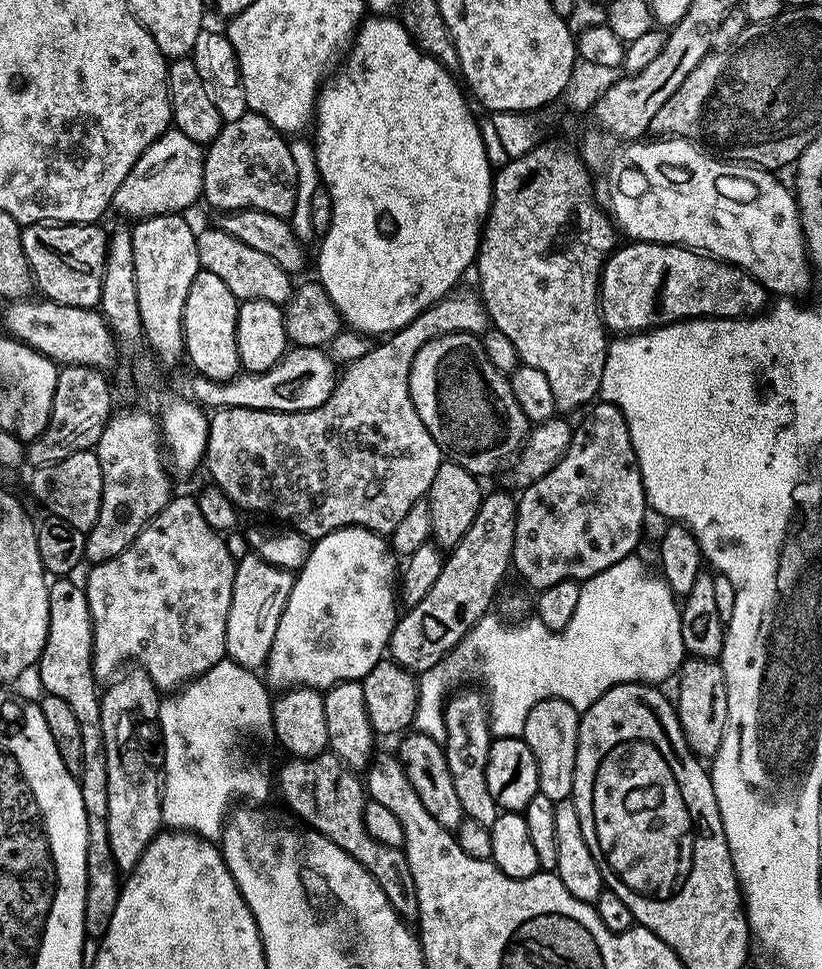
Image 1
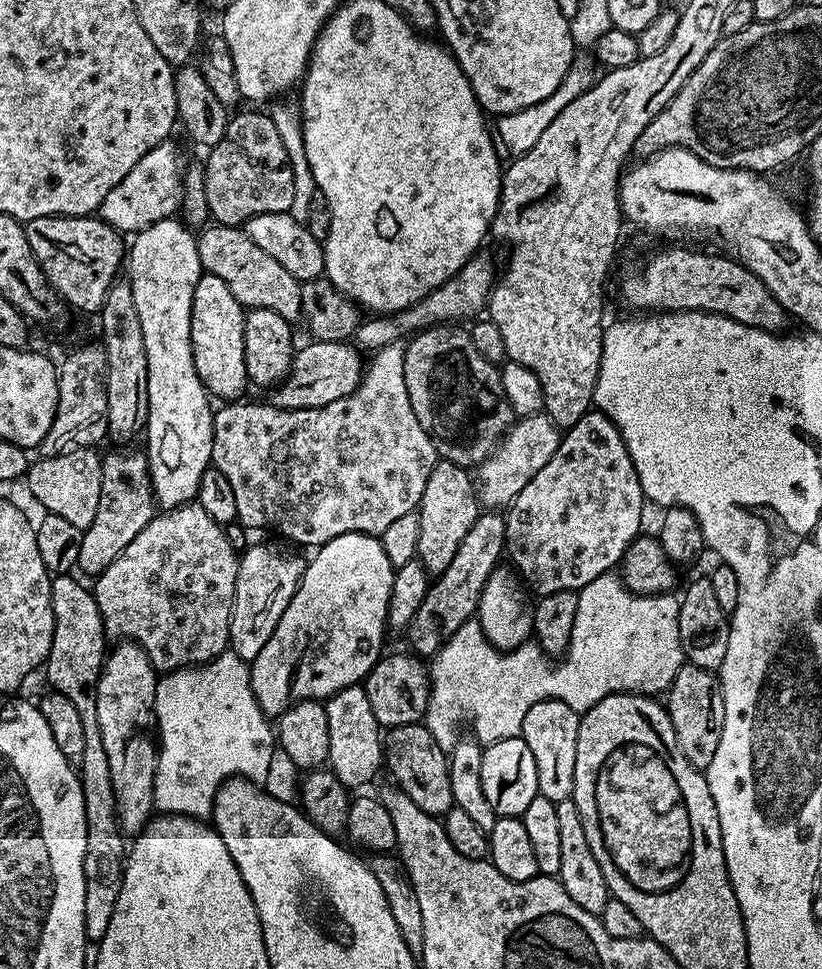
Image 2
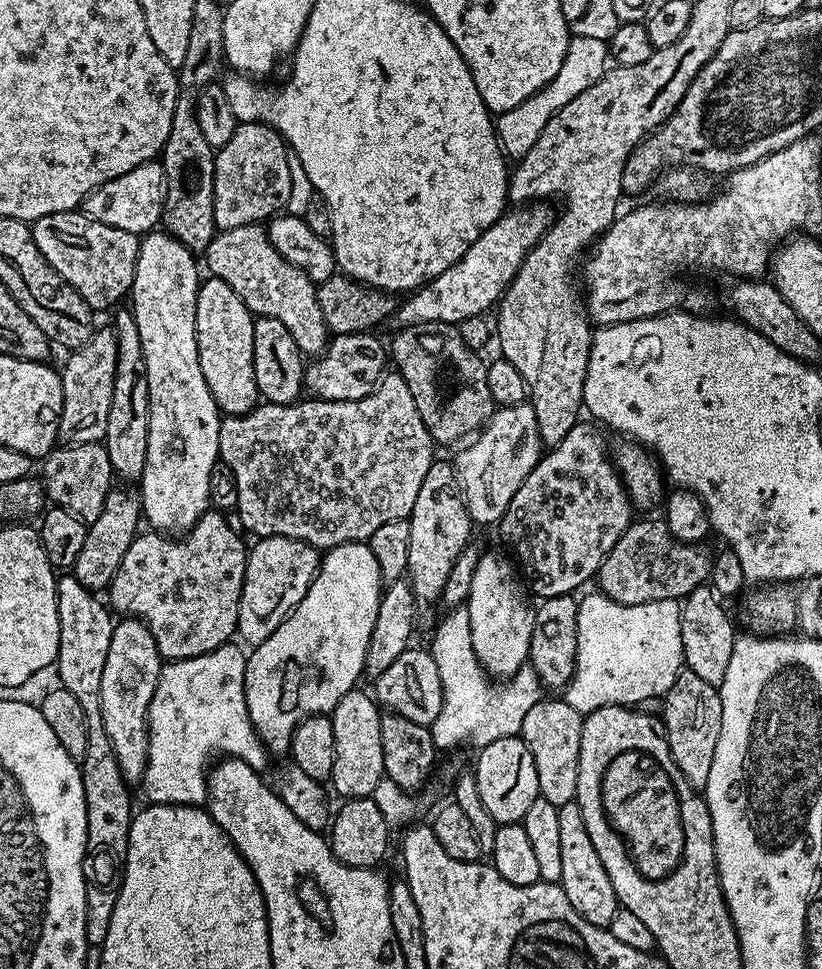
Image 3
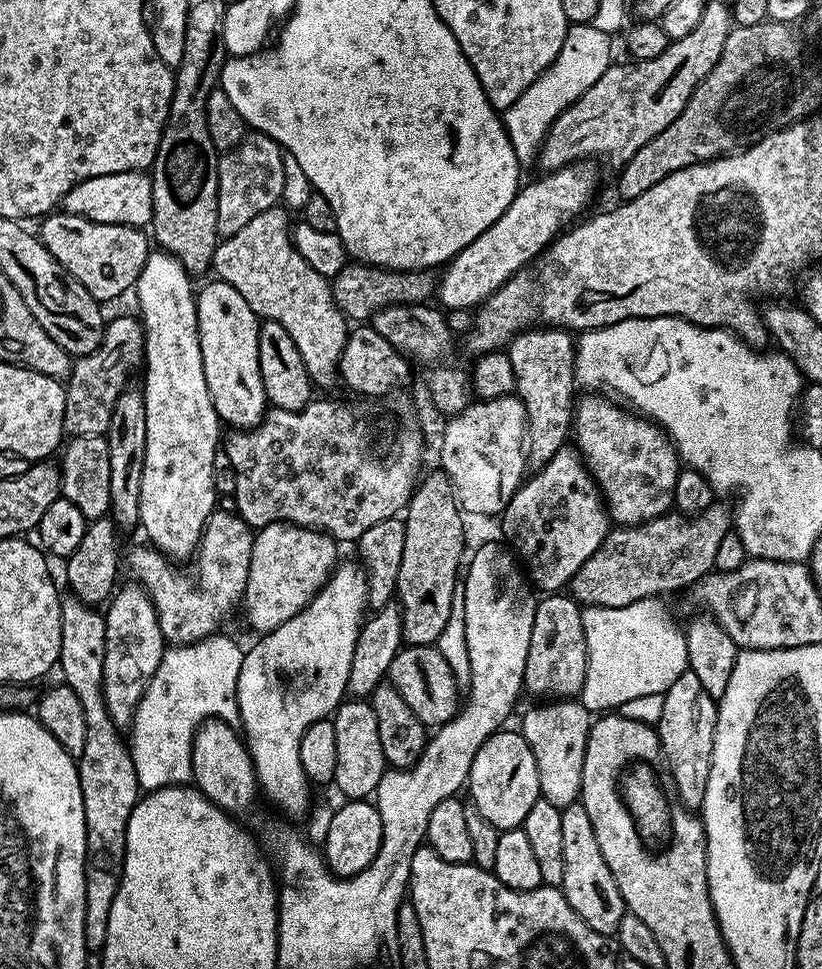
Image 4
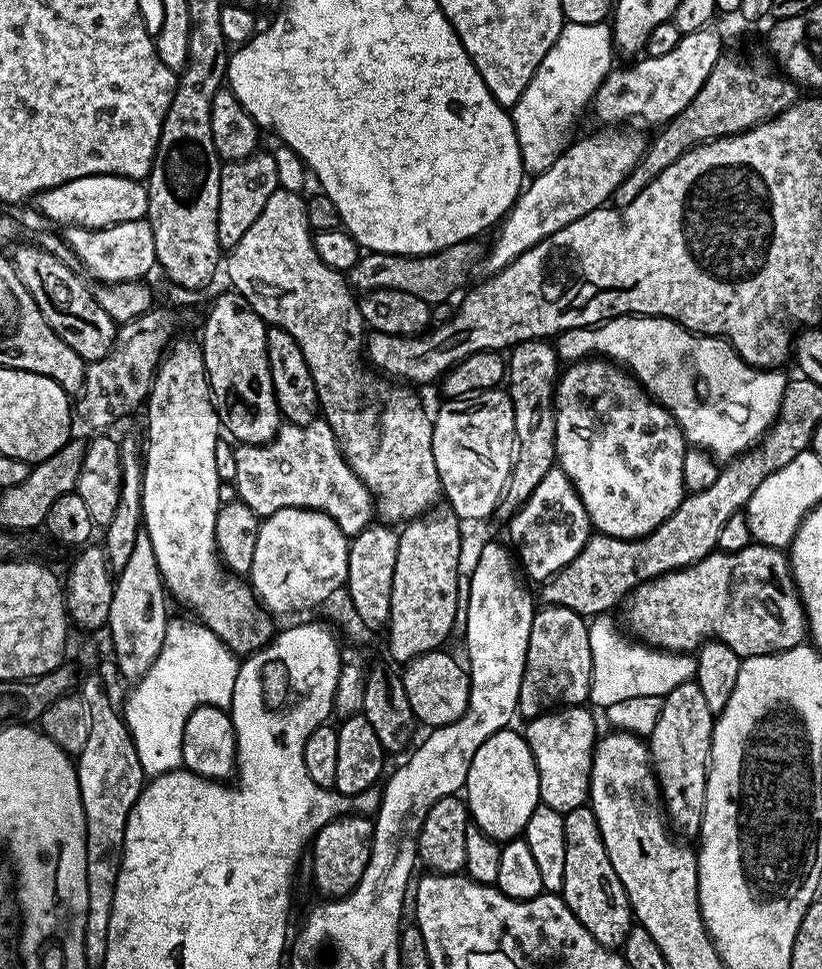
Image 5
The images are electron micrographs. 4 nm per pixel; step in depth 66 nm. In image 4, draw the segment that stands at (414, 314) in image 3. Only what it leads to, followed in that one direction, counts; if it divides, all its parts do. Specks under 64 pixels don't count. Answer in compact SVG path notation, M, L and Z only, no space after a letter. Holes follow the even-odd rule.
M573 162L549 171L533 184L525 183L514 202L506 206L502 218L448 261L443 269L444 277L441 275L438 280L439 307L444 310L475 309L491 298L512 275L529 267L591 202L596 192L596 172L590 165L588 162Z

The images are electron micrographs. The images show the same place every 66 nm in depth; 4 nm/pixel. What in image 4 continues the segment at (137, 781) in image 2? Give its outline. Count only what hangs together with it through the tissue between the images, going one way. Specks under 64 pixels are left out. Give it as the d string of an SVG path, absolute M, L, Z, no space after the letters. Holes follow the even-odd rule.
M128 582L107 601L104 612L106 622L106 658L104 659L104 705L116 727L124 730L131 725L138 702L158 670L166 651L166 641L158 626L154 602L138 584Z

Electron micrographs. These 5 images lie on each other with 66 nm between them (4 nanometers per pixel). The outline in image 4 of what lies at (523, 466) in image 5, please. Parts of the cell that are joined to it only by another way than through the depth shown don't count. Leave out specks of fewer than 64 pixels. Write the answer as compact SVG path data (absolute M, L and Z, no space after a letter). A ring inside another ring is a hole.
M533 326L516 333L506 345L513 366L514 394L522 402L528 419L526 464L535 470L546 466L558 450L569 443L574 415L576 382L576 340L571 331L551 326Z

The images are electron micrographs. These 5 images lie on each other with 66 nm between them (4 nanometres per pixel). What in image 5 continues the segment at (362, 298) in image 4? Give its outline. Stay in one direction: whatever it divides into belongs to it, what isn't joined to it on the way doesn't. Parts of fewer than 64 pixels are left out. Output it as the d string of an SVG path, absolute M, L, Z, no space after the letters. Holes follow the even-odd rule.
M479 239L463 240L460 243L455 243L454 246L448 246L445 250L436 251L430 255L420 256L402 256L390 255L385 252L370 252L361 255L360 261L346 273L346 279L357 293L363 294L373 292L374 290L402 290L403 293L412 294L416 298L420 298L427 304L436 305L442 302L447 302L452 295L466 280L472 268L481 263L485 255L485 245L480 244Z

